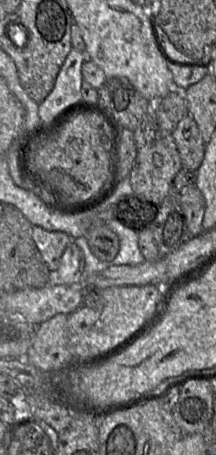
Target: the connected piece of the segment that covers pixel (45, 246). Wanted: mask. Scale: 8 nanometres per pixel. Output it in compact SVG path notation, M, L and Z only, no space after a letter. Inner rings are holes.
M32 226L32 238L50 272L54 273L59 267L65 248L73 241L61 231L49 231L39 226Z

